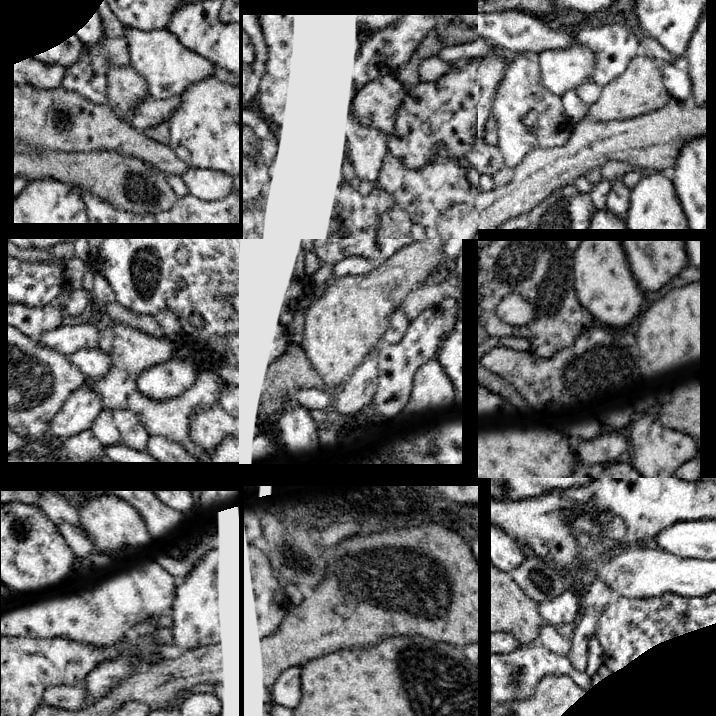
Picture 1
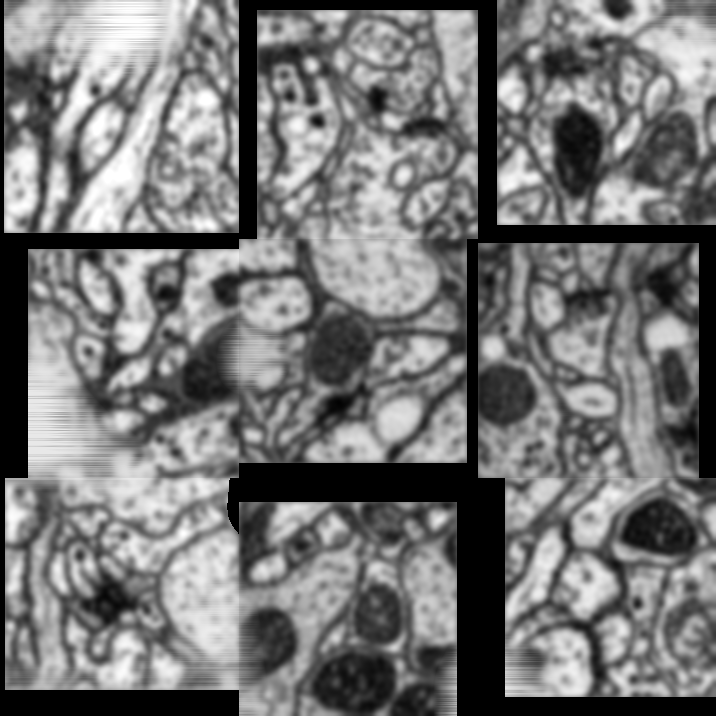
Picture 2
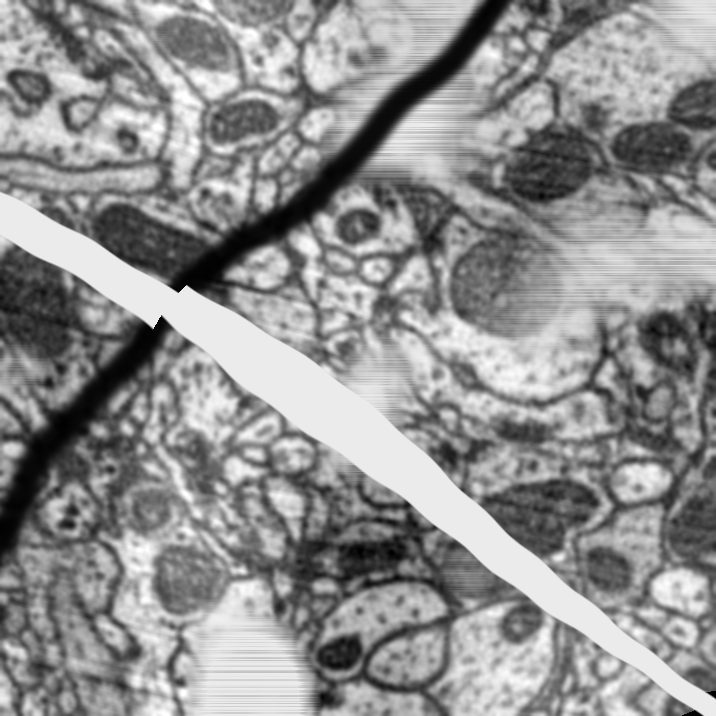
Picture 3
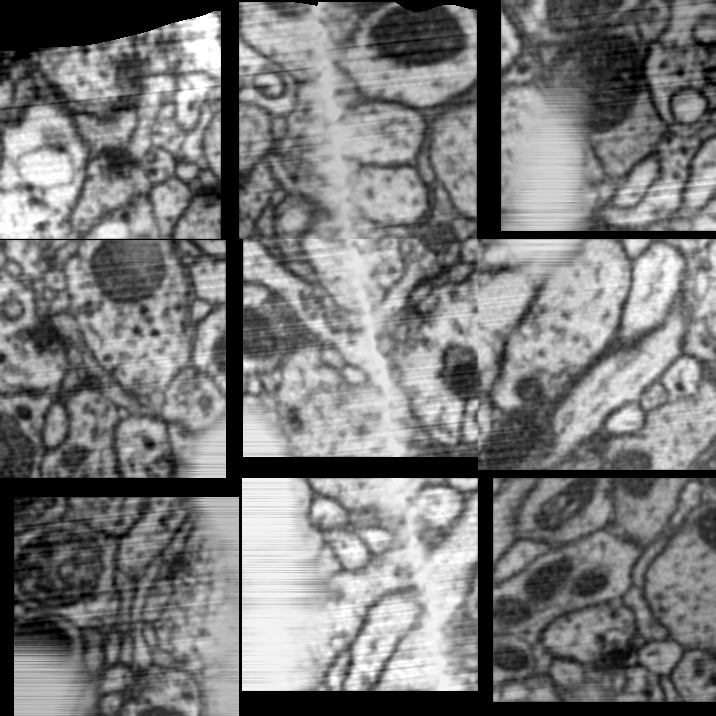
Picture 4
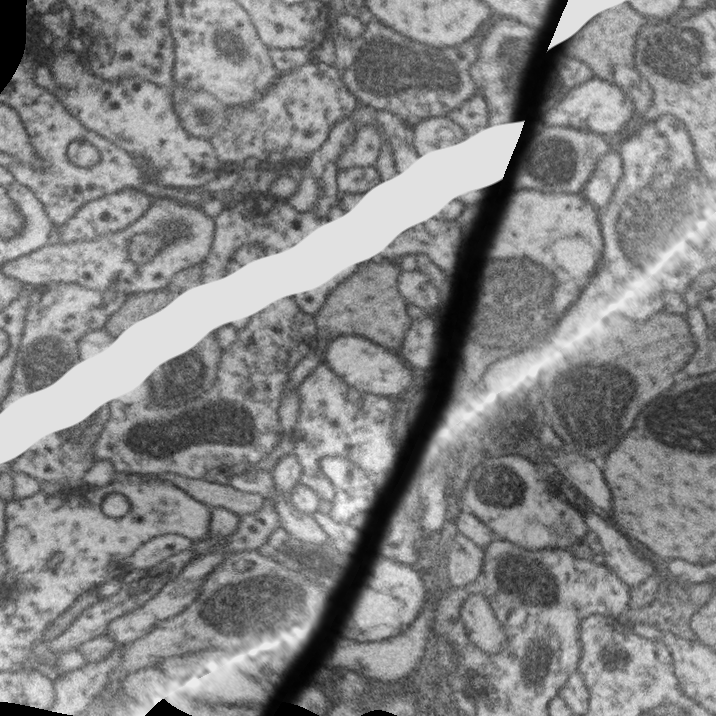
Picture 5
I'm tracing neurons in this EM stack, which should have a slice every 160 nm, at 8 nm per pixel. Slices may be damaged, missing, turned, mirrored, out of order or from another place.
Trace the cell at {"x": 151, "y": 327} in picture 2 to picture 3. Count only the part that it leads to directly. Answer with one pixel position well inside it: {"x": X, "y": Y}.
{"x": 582, "y": 416}

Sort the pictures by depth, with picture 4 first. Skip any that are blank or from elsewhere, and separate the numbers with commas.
4, 2, 1, 5, 3

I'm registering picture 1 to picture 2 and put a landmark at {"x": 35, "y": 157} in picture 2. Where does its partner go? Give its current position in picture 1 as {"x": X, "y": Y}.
{"x": 590, "y": 473}

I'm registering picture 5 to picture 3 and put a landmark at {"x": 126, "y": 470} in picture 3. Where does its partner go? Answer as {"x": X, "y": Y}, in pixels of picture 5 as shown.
{"x": 198, "y": 166}

